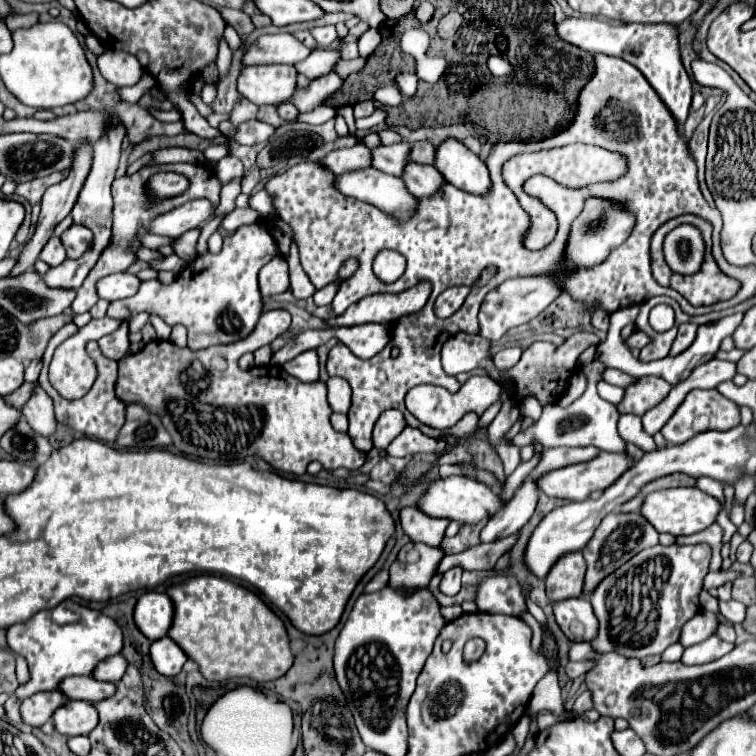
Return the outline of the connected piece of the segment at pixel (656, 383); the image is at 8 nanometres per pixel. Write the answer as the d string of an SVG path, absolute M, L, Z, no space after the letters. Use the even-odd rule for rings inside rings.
M644 376L625 388L623 400L617 404L619 414L631 412L635 416L643 416L649 408L663 402L667 392L671 390L668 382L655 376Z

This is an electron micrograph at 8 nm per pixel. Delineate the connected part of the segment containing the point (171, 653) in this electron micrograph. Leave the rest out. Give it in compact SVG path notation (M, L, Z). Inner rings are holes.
M165 636L165 638L159 638L151 644L151 660L153 660L159 674L177 676L189 658L179 648L179 644L175 644L169 636Z

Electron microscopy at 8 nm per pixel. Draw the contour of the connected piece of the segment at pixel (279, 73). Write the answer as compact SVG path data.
M247 66L237 84L239 92L257 106L281 106L297 88L295 66Z

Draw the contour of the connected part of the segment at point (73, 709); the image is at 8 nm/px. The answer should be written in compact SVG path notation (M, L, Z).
M69 700L53 714L55 730L65 736L83 736L83 734L89 734L95 728L95 724L99 724L97 716L99 714L95 712L93 704Z

